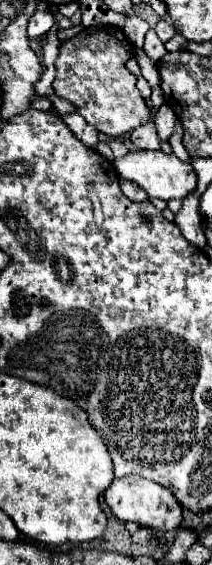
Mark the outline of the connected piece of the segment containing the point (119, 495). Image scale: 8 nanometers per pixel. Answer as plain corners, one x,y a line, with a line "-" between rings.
124,476
120,480
114,480
104,492
104,504
114,512
118,520
136,522
140,526
146,526
158,532
176,530
182,522
182,508
176,502
176,498
170,494
170,490
140,476

